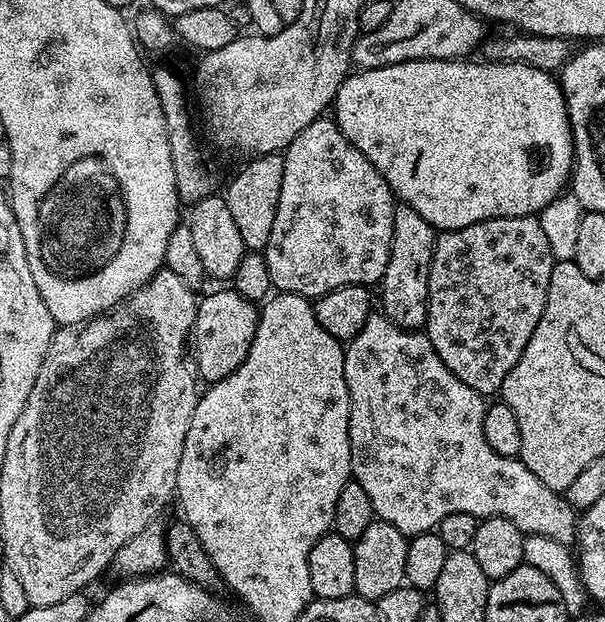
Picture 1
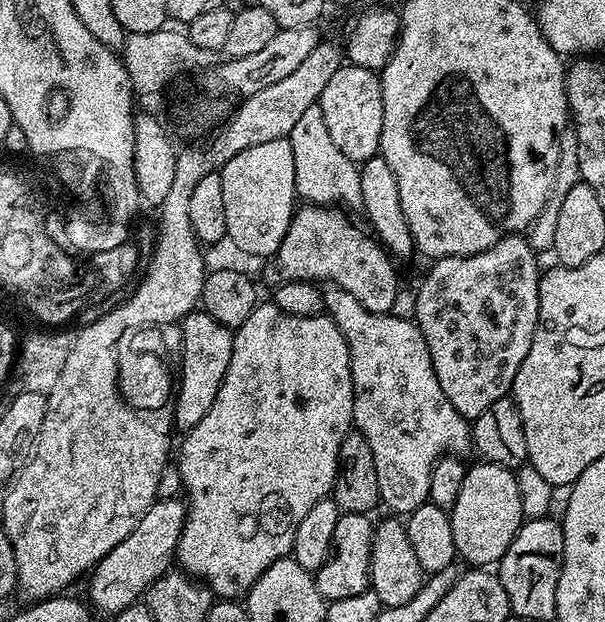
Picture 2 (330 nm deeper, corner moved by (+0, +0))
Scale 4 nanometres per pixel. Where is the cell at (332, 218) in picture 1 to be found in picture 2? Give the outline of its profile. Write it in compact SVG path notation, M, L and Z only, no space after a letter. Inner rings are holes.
M305 203L297 207L292 214L292 221L286 230L286 238L282 238L282 246L278 246L275 256L267 261L264 276L272 286L285 284L291 280L310 280L323 282L325 285L336 284L346 294L354 294L362 306L371 312L391 313L394 298L401 288L401 281L396 281L396 268L393 257L384 250L384 245L373 238L367 231L363 232L348 216L349 213L340 206Z

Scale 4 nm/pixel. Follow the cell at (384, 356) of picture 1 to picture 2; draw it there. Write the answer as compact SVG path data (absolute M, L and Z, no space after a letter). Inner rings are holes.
M336 284L327 285L323 293L324 312L338 326L350 350L350 370L354 386L352 422L355 431L361 432L366 442L370 442L370 450L374 453L380 504L388 507L392 514L413 512L428 499L430 474L437 462L445 458L463 457L463 452L472 448L472 425L462 414L458 414L458 410L454 410L454 406L450 406L450 398L442 394L426 338L418 325L386 312L366 310L366 306L362 306L362 302L354 298L354 294L346 294L346 290Z

